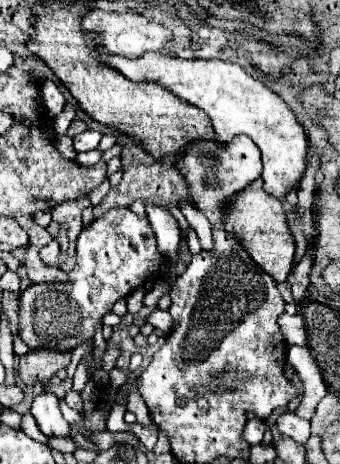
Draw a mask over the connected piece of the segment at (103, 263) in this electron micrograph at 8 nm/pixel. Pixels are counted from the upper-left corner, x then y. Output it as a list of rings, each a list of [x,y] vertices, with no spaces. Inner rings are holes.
[[[112,208],[104,216],[92,220],[80,232],[76,240],[76,264],[74,270],[68,272],[68,280],[58,284],[32,284],[24,292],[20,292],[18,306],[18,336],[32,350],[58,350],[72,352],[84,342],[94,340],[94,330],[102,322],[102,318],[112,310],[114,302],[128,296],[134,288],[144,282],[160,276],[160,266],[164,264],[164,256],[156,248],[156,236],[148,224],[148,218],[136,216],[130,208]]]

